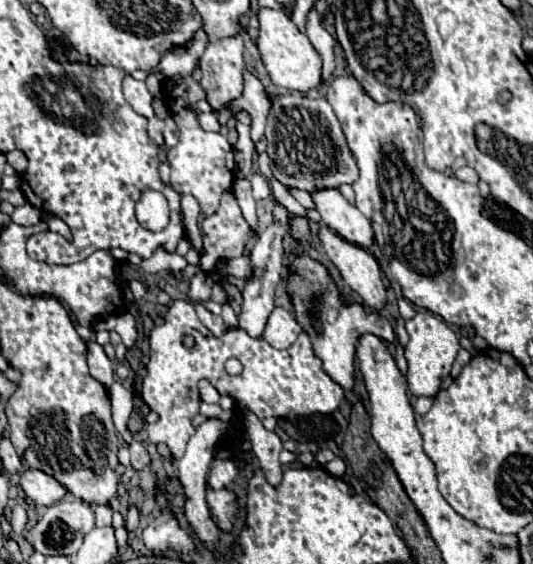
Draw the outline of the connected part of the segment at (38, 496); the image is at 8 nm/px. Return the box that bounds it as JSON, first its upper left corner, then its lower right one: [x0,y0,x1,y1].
[20,470,66,506]

